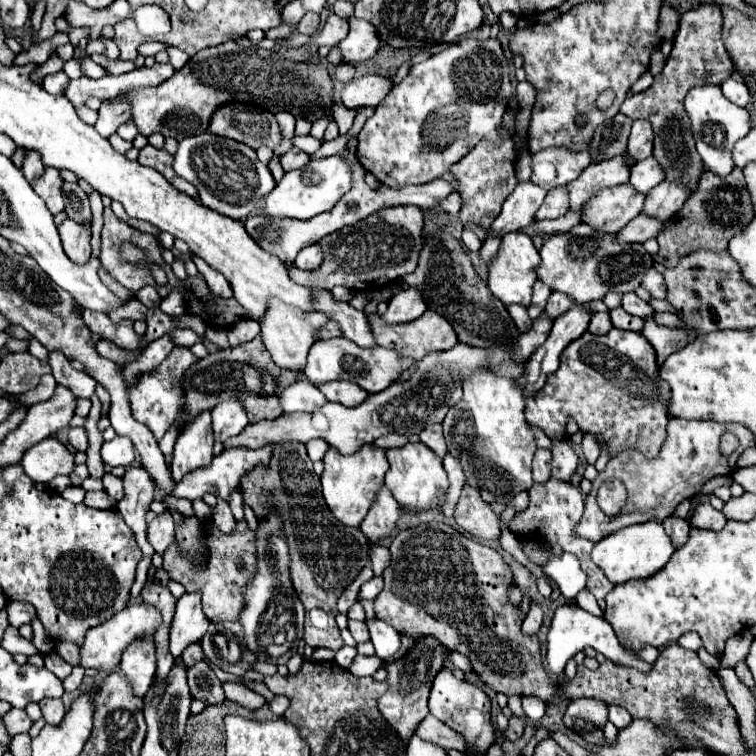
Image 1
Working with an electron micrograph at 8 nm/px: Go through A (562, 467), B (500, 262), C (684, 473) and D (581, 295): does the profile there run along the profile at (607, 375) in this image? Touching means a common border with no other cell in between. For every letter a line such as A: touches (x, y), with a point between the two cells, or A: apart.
A: touches (559, 437)
B: apart
C: touches (641, 452)
D: apart

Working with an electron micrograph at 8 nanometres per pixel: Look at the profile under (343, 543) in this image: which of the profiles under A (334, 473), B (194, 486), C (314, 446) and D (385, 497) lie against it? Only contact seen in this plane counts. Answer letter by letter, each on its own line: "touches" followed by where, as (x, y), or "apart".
A: touches (330, 509)
B: touches (257, 466)
C: touches (308, 453)
D: touches (365, 537)

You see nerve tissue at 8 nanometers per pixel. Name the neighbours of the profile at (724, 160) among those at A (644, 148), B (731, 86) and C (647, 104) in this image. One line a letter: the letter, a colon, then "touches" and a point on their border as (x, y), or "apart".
A: apart
B: touches (730, 100)
C: touches (691, 124)

